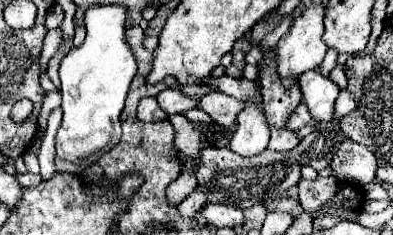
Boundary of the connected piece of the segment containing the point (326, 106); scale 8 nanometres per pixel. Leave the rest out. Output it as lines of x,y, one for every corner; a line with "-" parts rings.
306,71
298,79
302,101
310,109
310,115
316,121
330,121
334,113
334,101
340,93
336,83
330,77
324,77
316,71

